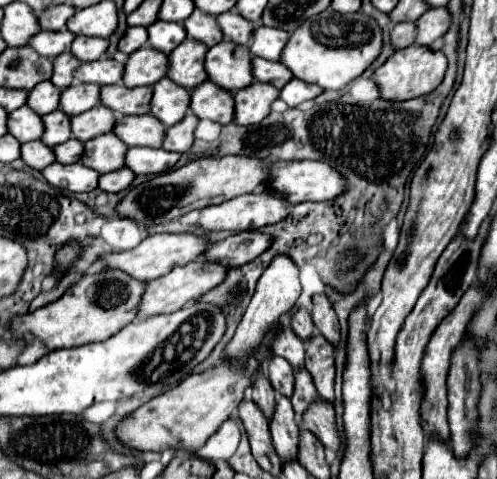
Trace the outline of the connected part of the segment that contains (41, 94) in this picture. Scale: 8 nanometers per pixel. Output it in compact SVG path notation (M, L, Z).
M48 80L48 82L40 82L36 90L28 92L26 106L30 106L38 116L44 116L58 108L58 100L60 100L60 90Z

